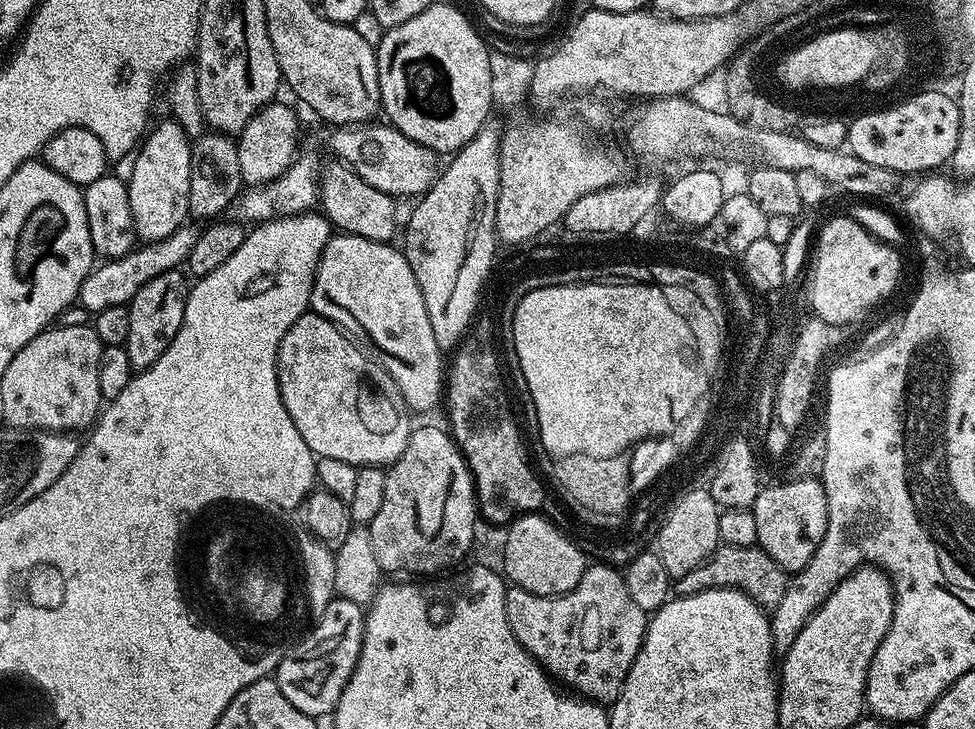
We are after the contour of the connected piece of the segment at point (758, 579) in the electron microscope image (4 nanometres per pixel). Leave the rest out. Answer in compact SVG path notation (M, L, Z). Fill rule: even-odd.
M721 544L712 557L698 570L690 570L682 579L675 581L674 588L679 595L689 596L695 592L704 592L708 588L739 588L752 597L761 608L771 610L778 602L782 602L782 594L786 590L789 577L760 549L759 546L730 546Z

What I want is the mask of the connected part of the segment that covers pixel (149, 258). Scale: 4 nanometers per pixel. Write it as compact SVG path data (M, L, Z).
M181 226L165 240L141 243L126 255L119 256L117 260L105 259L97 263L82 282L78 297L79 307L84 307L89 314L95 314L110 306L128 304L134 298L134 294L138 294L138 290L142 290L146 282L150 282L150 278L158 278L158 274L166 274L187 265L190 250L194 250L194 242L198 242L200 237L197 229L188 227Z

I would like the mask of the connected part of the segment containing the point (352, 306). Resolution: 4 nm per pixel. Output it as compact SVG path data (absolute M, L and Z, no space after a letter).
M347 234L329 235L318 262L310 308L317 316L326 318L347 333L373 362L380 365L398 386L409 409L419 414L430 411L439 400L441 403L446 388L446 364L440 361L442 351L434 340L422 290L415 280L410 262L399 247L392 247L391 243L383 244Z

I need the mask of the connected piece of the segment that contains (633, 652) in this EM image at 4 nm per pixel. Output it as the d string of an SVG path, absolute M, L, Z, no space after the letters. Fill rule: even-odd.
M601 562L589 563L584 569L578 586L574 586L574 590L570 590L561 596L539 596L515 586L509 587L506 591L506 618L510 622L510 630L514 630L514 638L518 638L518 642L522 642L524 649L544 667L544 671L552 677L553 681L559 682L561 685L569 684L572 687L569 689L575 695L586 700L594 700L596 703L605 706L611 706L618 698L618 694L626 682L626 674L630 670L630 666L634 666L634 658L638 658L640 653L640 647L644 641L644 632L648 629L648 616L634 603L634 598L630 598L630 590L626 590L623 571L617 570L613 565Z

